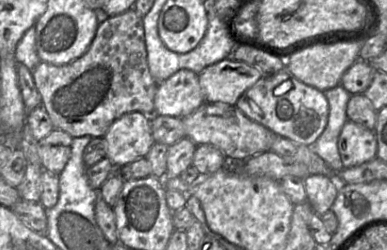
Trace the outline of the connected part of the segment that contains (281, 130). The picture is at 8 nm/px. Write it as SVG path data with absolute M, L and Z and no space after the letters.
M286 65L274 74L264 74L239 97L235 105L249 119L265 126L276 135L306 146L313 144L322 134L329 114L324 92L299 81Z

